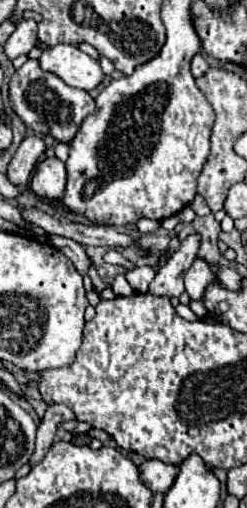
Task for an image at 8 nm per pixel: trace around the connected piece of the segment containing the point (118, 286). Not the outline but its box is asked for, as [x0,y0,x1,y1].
[112,273,134,297]

